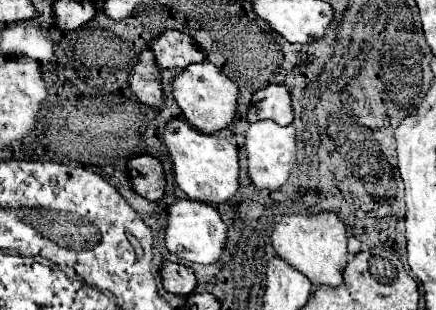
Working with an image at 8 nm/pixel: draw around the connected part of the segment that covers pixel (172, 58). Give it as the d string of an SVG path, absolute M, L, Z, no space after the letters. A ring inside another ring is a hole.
M175 30L163 32L159 38L153 40L151 48L161 68L183 70L189 64L207 60L207 52L203 52L191 36L183 32L175 32Z

